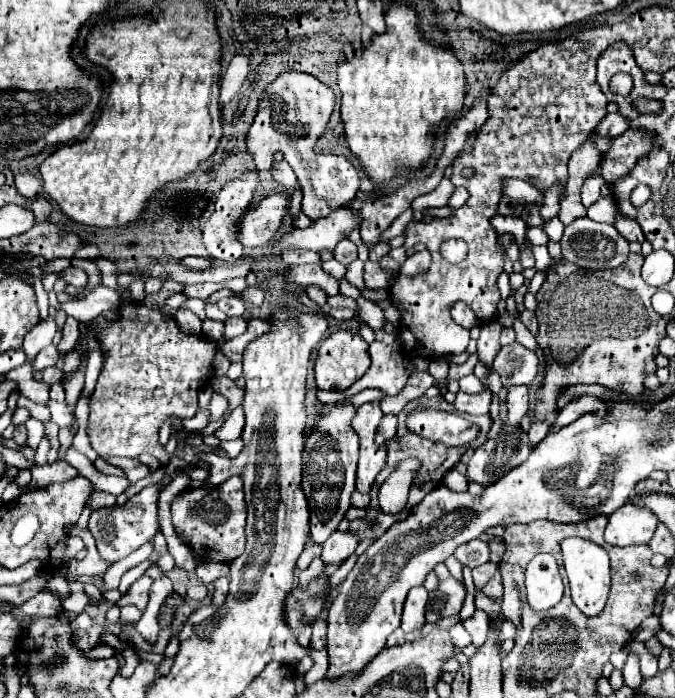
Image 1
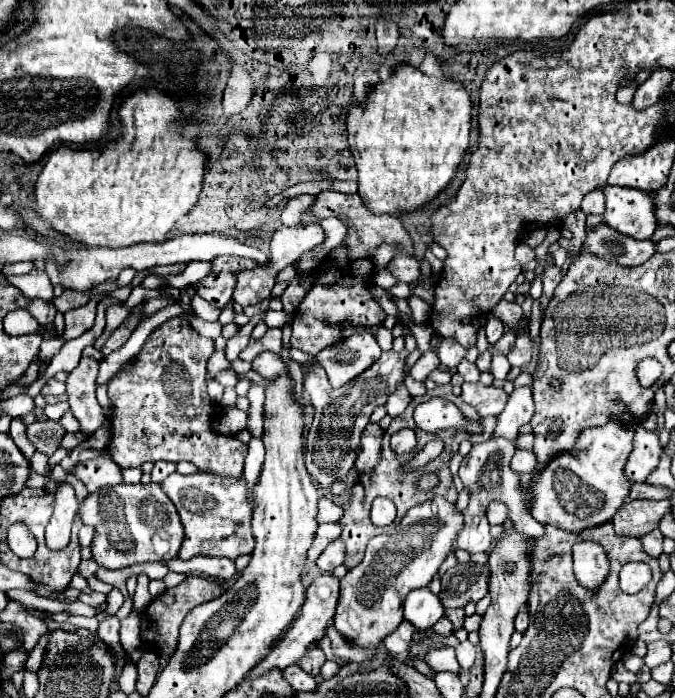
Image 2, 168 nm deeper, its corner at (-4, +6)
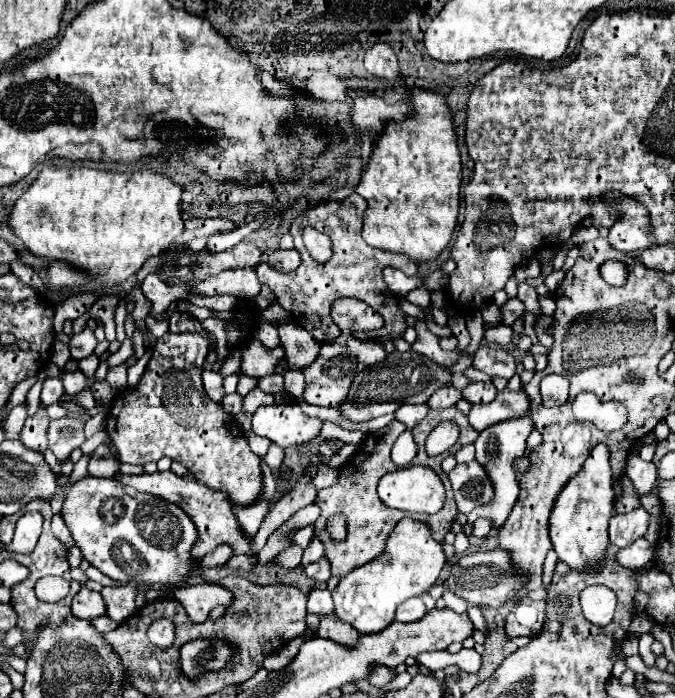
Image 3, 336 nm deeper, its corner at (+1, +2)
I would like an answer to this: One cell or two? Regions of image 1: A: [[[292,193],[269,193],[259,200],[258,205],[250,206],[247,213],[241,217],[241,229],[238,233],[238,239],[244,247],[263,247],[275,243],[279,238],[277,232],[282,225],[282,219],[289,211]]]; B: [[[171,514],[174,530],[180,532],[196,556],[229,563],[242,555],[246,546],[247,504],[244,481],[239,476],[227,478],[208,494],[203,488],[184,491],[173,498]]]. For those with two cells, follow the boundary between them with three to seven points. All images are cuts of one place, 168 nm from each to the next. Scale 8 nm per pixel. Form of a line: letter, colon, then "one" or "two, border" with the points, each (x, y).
A: one
B: one

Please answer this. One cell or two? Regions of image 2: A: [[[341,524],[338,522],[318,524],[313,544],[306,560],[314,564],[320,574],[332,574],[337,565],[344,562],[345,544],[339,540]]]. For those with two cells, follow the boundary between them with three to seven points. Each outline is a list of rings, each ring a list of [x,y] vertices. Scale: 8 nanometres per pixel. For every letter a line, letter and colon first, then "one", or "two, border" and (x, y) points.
A: two, border (338, 538), (333, 540), (318, 555), (314, 563)

